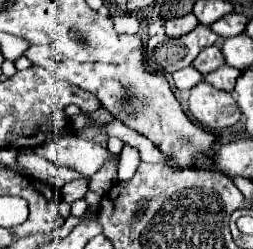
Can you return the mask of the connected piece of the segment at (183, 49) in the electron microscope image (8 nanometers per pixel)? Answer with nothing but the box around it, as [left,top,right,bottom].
[146,25,218,75]

